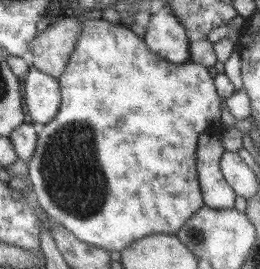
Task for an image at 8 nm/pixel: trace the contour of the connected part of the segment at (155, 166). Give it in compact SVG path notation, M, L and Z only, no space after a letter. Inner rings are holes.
M83 16L83 33L79 37L76 51L72 53L65 72L57 78L61 86L61 107L54 121L44 124L39 132L37 144L32 157L26 161L28 167L27 179L32 185L32 191L37 205L58 223L66 226L77 238L90 245L112 251L122 251L127 245L150 234L175 233L190 217L205 205L197 178L196 156L197 145L201 133L209 127L221 124L220 103L223 97L218 95L212 75L207 67L199 63L187 61L175 64L166 61L149 50L145 40L132 32L129 26L114 21L101 19L88 20Z

